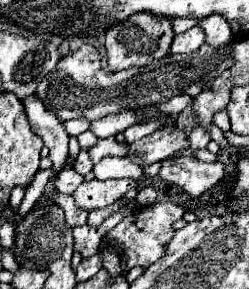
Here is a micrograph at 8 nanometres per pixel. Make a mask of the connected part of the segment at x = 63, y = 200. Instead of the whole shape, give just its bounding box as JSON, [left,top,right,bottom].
[53,194,87,228]

